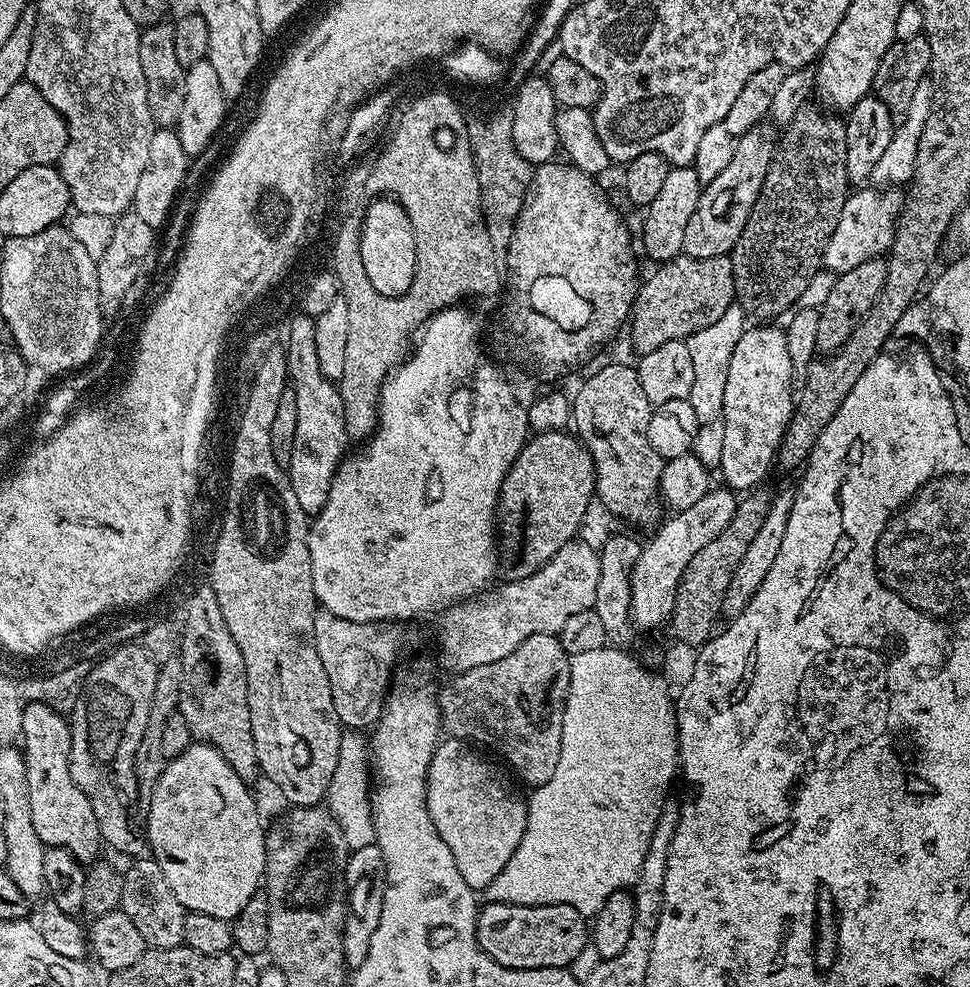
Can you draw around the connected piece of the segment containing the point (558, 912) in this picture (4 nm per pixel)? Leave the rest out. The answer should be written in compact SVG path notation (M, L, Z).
M488 902L476 913L476 947L503 968L568 968L590 940L590 924L568 904L497 904Z

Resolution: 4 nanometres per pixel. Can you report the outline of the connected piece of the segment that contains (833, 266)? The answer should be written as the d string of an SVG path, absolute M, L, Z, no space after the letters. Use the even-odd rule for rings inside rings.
M864 186L853 191L848 197L842 214L838 217L838 226L830 234L830 242L824 247L823 267L833 274L854 270L861 262L883 257L892 246L896 233L896 219L902 215L904 196L901 189L888 186L877 191L875 187ZM876 192L880 192L876 196Z

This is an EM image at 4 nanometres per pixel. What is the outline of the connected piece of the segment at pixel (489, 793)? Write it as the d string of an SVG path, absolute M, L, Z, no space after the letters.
M441 739L430 758L424 801L442 842L450 846L450 854L458 862L458 874L466 878L466 886L487 890L522 842L528 806L525 797L520 797L476 752L465 741Z

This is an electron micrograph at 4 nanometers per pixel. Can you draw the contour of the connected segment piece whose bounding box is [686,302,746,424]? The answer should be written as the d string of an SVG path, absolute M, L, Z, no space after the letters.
M733 302L726 314L718 318L718 322L710 322L710 326L699 328L686 341L694 366L694 386L690 386L688 401L690 406L694 406L694 414L701 424L721 419L726 394L726 370L730 370L730 354L734 354L734 346L738 346L738 338L742 338L745 327L746 313L740 309L739 304Z

